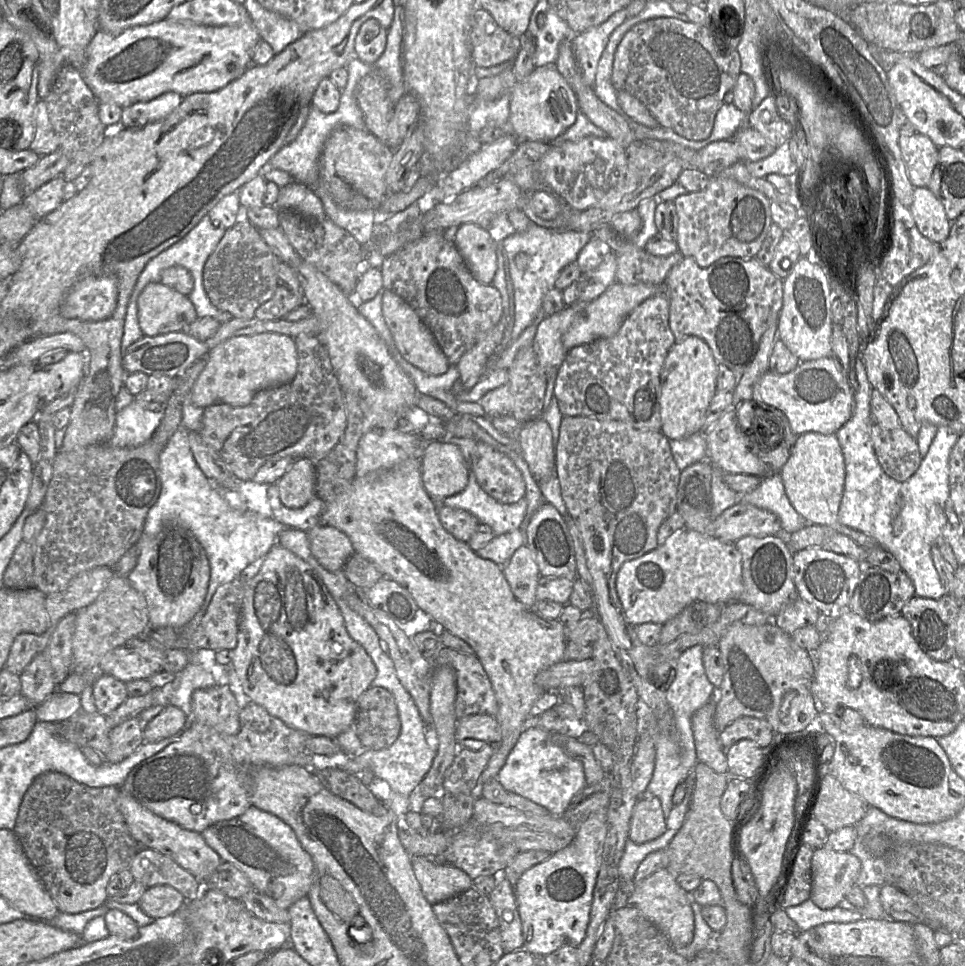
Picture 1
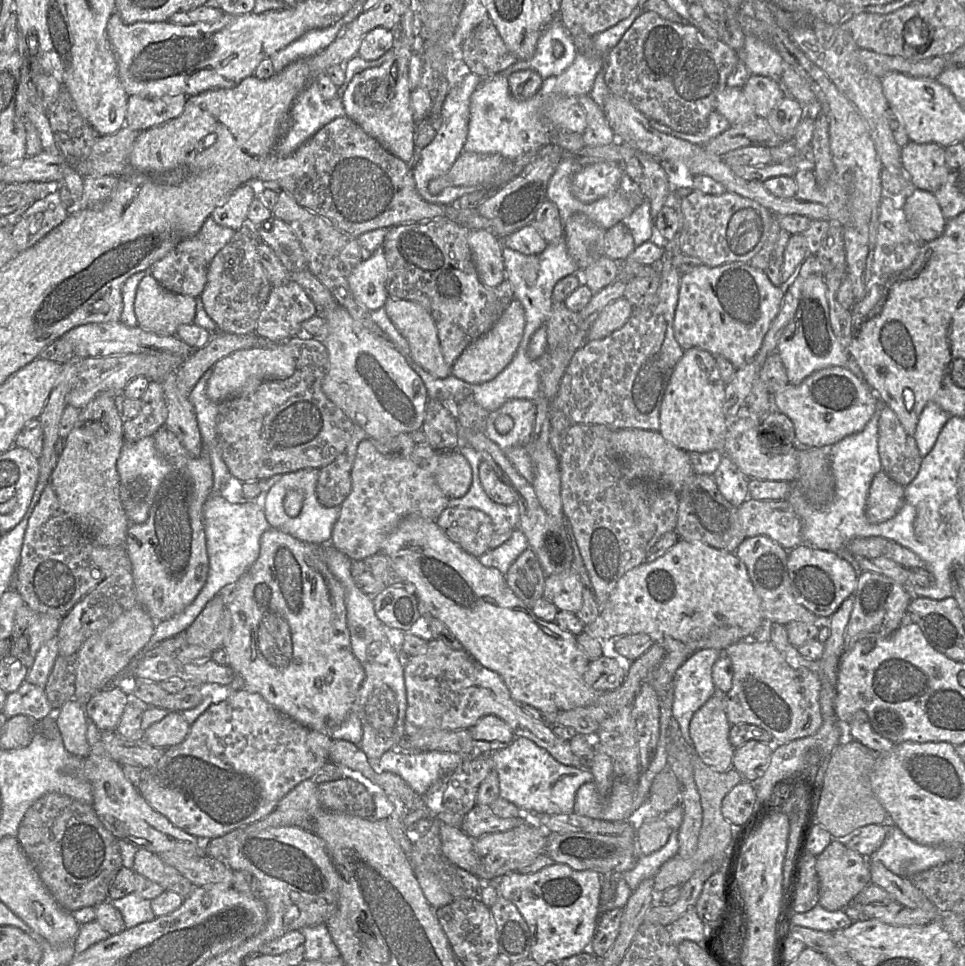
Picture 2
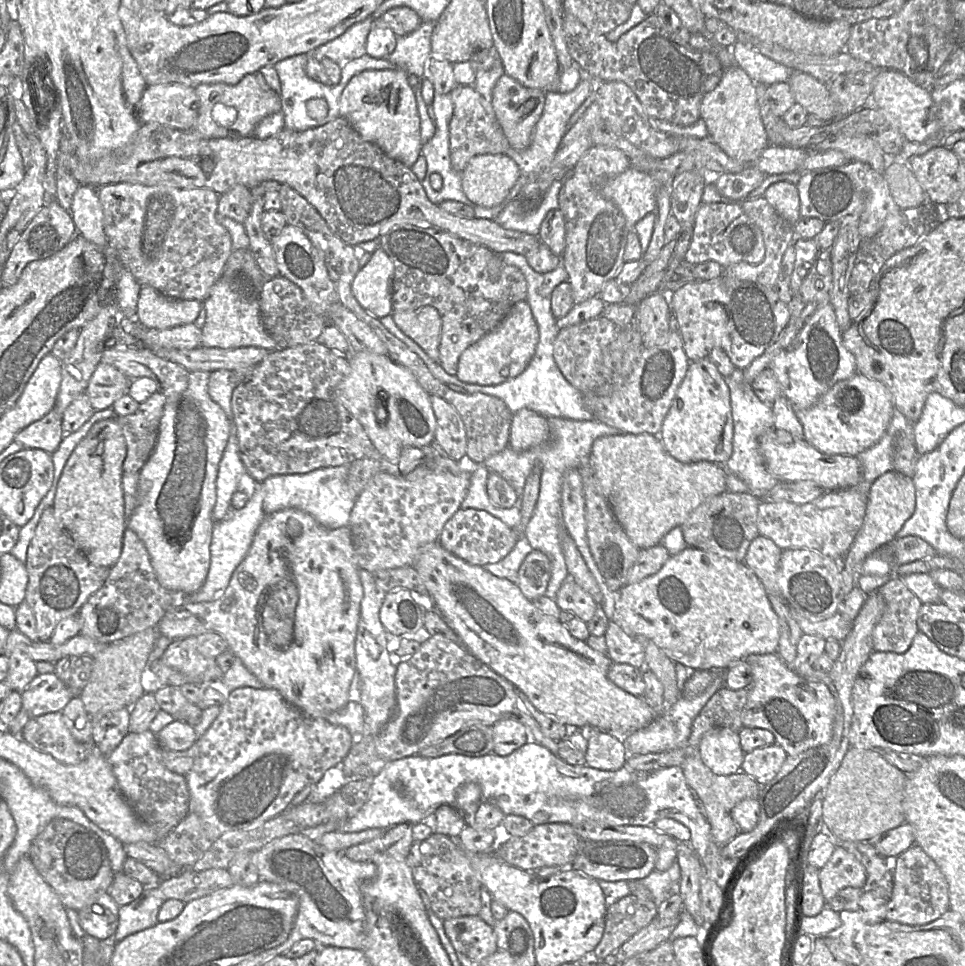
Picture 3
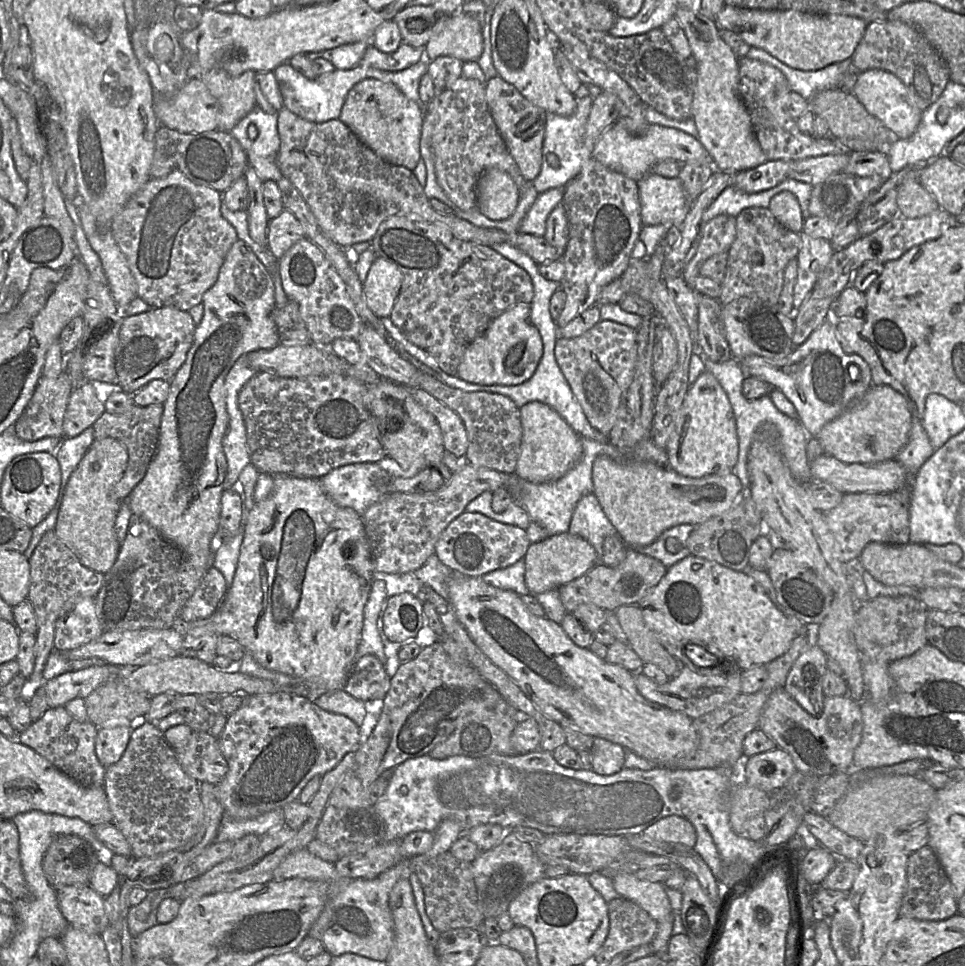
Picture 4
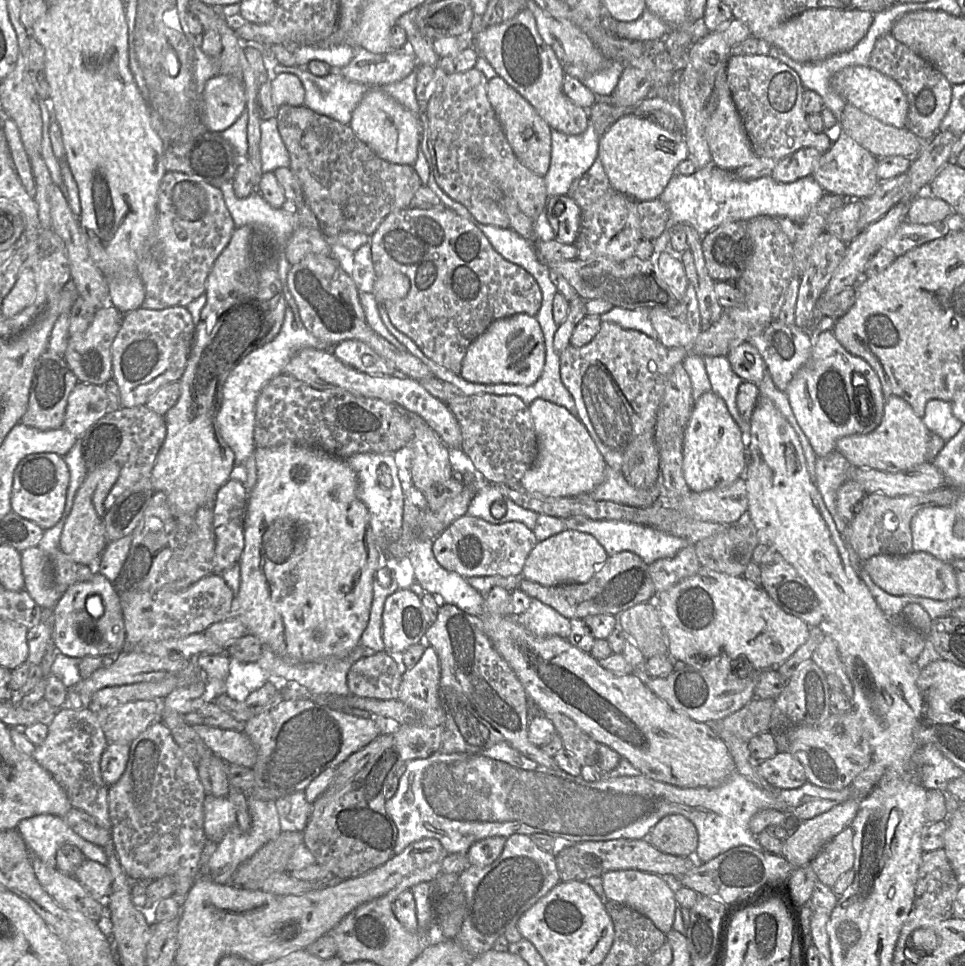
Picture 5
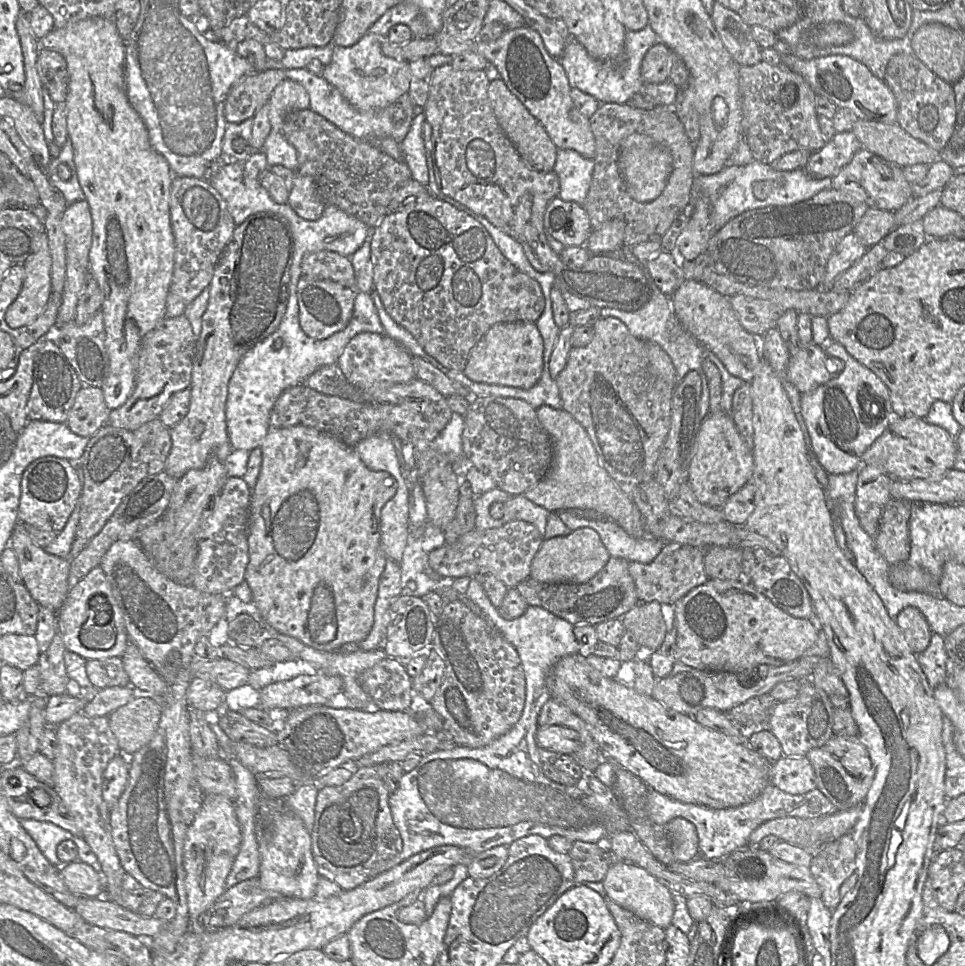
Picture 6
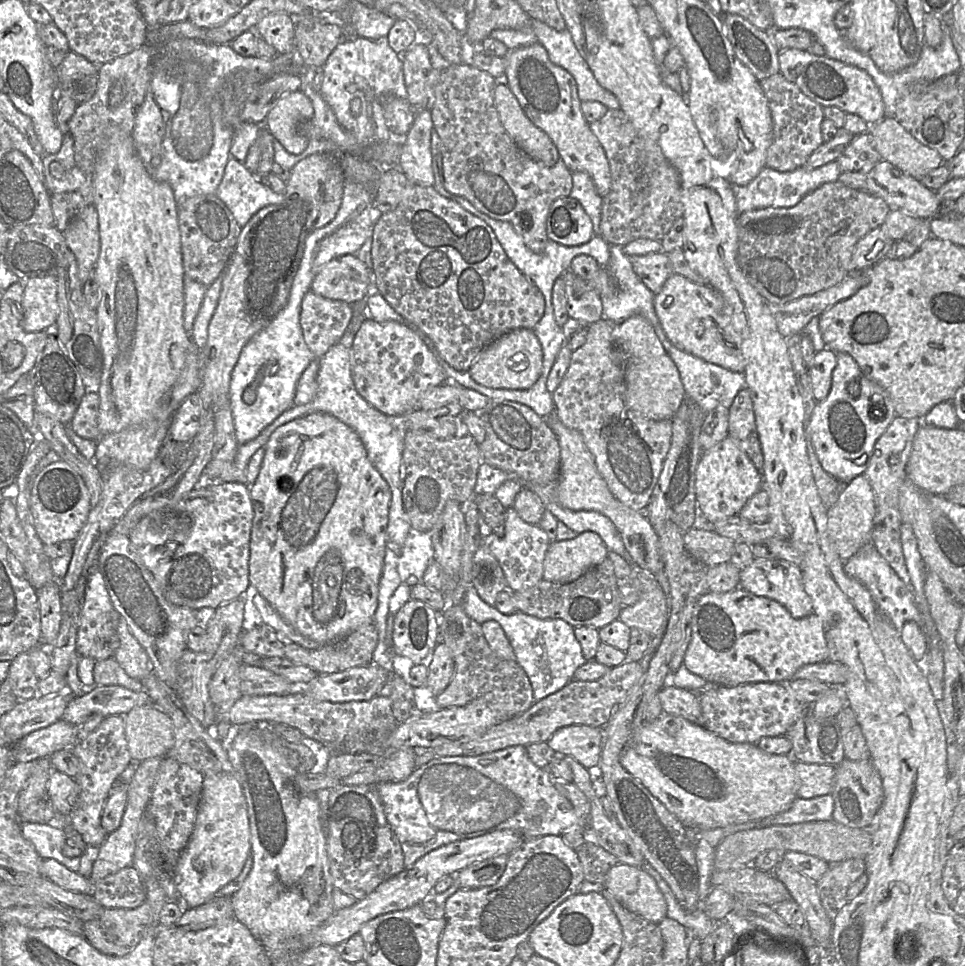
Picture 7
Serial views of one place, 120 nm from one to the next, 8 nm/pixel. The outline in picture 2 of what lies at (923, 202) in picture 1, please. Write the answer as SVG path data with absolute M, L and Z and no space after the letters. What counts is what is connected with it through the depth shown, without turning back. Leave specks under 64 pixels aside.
M911 188L903 200L903 209L911 229L923 243L938 238L944 232L947 220L934 193Z

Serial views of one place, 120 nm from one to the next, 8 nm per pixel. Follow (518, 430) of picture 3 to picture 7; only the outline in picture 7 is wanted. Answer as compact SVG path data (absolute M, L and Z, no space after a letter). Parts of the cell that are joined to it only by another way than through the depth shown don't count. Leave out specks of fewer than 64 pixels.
M555 412L542 418L556 436L560 447L560 471L555 486L555 501L570 510L596 511L607 516L617 528L633 565L652 575L658 573L663 567L659 540L645 513L626 506L610 492L578 431L566 427Z

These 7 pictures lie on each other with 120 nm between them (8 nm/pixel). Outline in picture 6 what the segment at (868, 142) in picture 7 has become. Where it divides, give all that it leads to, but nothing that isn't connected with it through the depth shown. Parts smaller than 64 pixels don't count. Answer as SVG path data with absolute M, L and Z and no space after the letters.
M851 130L837 132L830 141L826 142L824 147L811 152L803 169L810 177L815 179L832 178L862 148L864 148L862 143Z

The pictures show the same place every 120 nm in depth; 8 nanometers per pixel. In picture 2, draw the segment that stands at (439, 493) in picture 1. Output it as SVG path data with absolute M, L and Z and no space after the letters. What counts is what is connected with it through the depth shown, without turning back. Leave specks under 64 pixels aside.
M458 450L439 452L435 479L447 497L450 499L462 497L471 486L471 466Z

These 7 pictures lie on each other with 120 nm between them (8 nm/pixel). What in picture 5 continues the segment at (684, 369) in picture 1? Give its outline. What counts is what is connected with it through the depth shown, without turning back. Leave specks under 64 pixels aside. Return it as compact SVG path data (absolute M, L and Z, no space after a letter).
M713 391L695 401L683 436L683 475L693 492L725 488L742 477L747 466L748 449L742 432L725 401Z

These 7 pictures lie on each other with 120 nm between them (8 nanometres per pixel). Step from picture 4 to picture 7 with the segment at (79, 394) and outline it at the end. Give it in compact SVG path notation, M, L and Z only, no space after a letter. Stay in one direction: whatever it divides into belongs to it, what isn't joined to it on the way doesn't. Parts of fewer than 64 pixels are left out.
M86 392L68 427L71 427L81 438L98 440L101 436L98 427L99 404L98 393Z

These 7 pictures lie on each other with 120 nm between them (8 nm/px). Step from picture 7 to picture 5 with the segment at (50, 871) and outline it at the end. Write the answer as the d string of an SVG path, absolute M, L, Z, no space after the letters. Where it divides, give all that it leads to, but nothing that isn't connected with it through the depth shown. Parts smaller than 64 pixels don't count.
M86 859L76 869L73 877L76 878L95 899L105 901L109 896L112 876L107 865Z

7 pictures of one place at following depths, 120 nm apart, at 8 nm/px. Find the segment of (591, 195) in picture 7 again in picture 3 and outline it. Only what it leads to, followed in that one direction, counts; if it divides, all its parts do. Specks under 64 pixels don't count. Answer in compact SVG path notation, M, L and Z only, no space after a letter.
M583 76L575 89L570 92L545 92L544 109L534 128L529 147L524 150L516 150L509 146L505 152L508 157L516 162L523 176L530 177L546 168L552 162L563 136L569 129L571 116L583 104L591 91L591 79L587 76Z

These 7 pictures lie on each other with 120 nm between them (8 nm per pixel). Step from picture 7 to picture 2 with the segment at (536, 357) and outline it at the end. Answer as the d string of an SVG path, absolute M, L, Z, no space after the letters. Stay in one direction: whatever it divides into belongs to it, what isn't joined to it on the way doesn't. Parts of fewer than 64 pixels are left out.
M513 299L490 331L463 351L453 364L451 373L470 384L482 384L494 379L514 358L523 337L525 323L523 305L518 299Z

